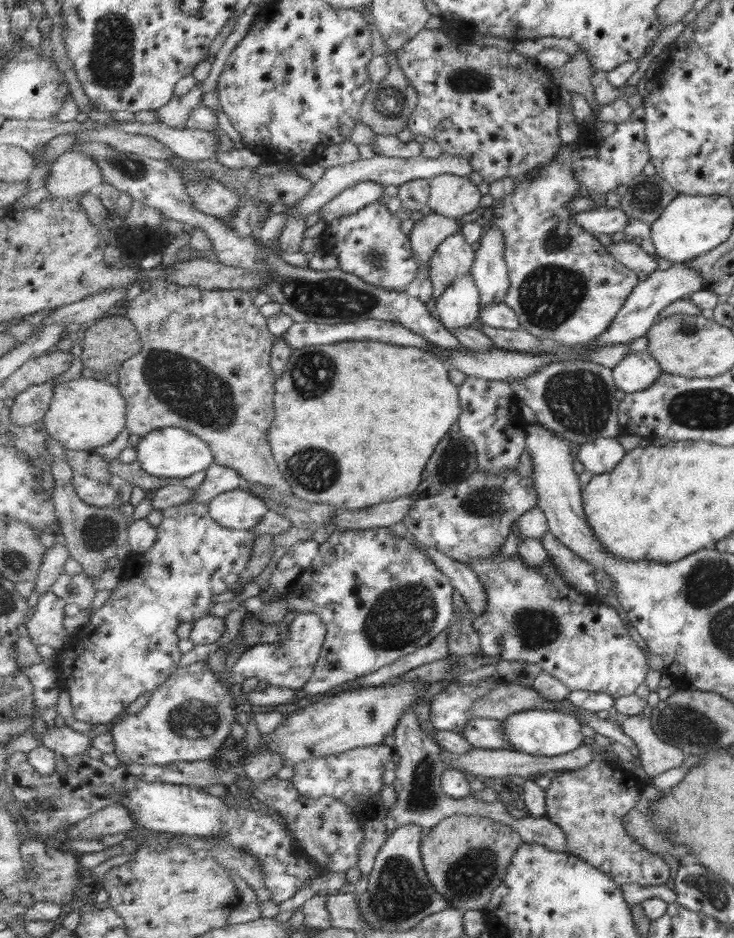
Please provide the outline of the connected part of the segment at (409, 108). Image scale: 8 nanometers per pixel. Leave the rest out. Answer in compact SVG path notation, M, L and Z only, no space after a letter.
M388 55L387 58L389 58L391 72L387 74L385 80L375 83L372 86L372 91L366 94L362 106L361 121L369 126L376 135L395 136L408 128L410 116L413 114L418 103L418 92L417 89L411 85L411 81L407 79L403 69L401 69L398 57L395 55Z

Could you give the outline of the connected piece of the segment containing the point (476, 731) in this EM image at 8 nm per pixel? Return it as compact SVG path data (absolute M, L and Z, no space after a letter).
M473 717L464 728L464 737L474 744L474 748L484 749L509 749L514 748L504 738L502 721L496 718L475 718Z

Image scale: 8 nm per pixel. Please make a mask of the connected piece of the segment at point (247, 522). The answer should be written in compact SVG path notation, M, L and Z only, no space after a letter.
M240 489L219 494L209 507L211 518L232 530L253 530L270 512L267 502Z

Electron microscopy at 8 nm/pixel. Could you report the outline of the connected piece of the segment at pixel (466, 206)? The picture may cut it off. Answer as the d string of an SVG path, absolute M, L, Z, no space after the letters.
M443 173L430 182L431 194L428 206L437 214L460 219L481 207L481 192L467 176Z

